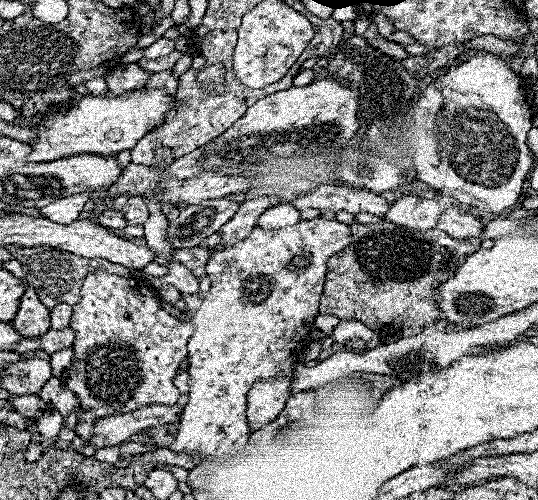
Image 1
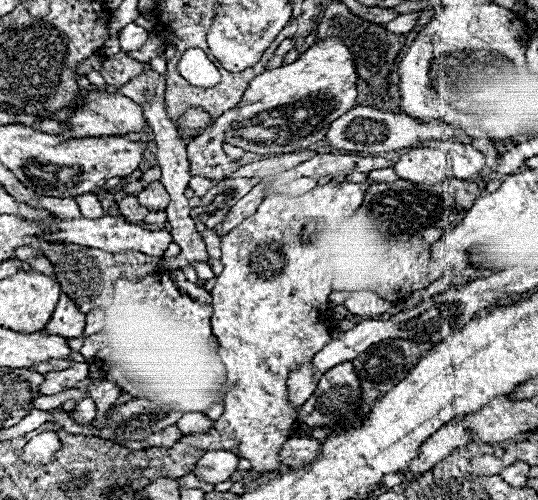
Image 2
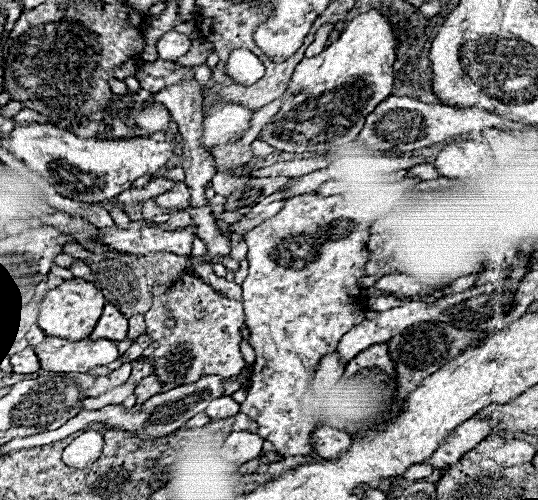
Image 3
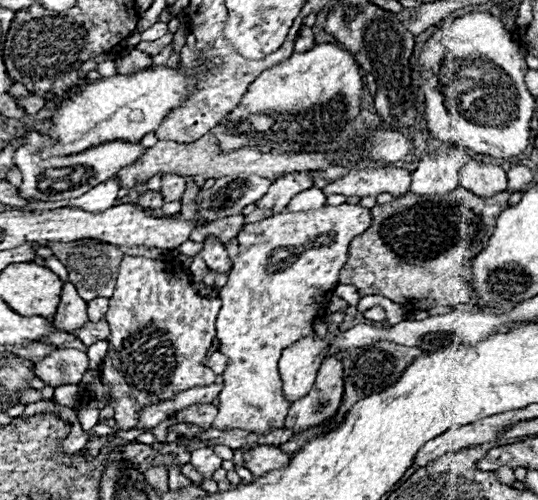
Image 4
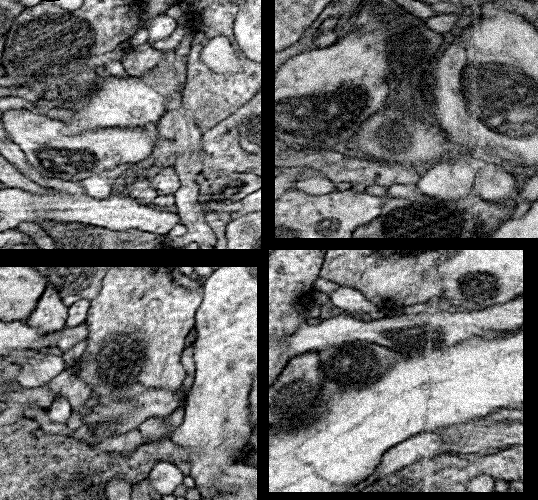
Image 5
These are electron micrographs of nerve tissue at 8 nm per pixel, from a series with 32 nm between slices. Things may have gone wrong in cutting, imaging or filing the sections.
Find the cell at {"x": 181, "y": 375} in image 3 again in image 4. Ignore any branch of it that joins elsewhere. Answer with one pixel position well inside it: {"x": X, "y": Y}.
{"x": 159, "y": 327}

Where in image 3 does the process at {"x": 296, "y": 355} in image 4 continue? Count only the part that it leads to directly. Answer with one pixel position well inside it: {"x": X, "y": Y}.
{"x": 332, "y": 369}

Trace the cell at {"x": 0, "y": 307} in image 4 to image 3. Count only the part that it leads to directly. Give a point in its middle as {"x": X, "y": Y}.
{"x": 59, "y": 355}

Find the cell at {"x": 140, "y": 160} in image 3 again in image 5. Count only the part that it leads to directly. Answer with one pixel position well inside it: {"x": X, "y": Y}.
{"x": 58, "y": 157}

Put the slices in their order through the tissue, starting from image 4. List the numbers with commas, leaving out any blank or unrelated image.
4, 1, 5, 2, 3

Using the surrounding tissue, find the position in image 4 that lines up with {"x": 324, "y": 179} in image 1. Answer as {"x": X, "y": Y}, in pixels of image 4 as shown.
{"x": 347, "y": 163}

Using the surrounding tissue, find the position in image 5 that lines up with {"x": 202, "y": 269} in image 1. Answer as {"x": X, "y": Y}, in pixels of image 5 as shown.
{"x": 223, "y": 227}

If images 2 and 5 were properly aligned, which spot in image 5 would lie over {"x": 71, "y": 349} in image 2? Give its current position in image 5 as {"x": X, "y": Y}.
{"x": 50, "y": 341}

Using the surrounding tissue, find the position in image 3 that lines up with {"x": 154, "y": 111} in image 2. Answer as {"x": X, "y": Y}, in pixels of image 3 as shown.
{"x": 186, "y": 114}

